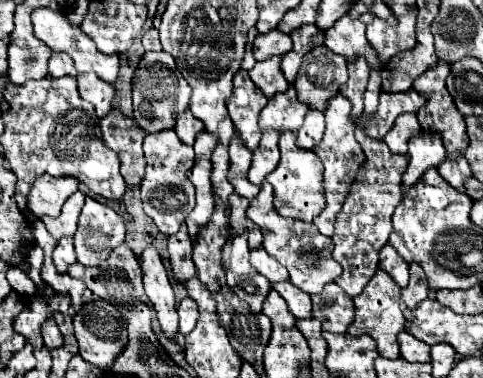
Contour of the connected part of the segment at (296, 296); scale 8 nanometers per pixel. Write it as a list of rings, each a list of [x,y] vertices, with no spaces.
[[[290,281],[274,283],[272,287],[282,295],[282,299],[286,301],[286,305],[288,305],[288,309],[294,317],[298,317],[298,319],[312,317],[312,299],[310,299],[310,295],[306,295],[304,291],[298,291],[298,287],[294,287]]]

